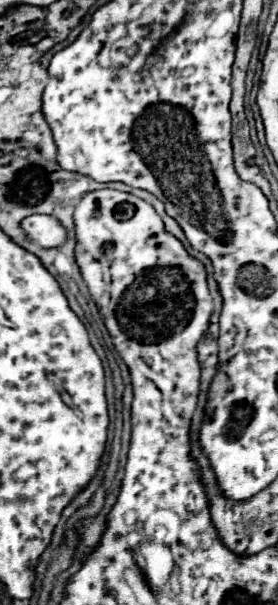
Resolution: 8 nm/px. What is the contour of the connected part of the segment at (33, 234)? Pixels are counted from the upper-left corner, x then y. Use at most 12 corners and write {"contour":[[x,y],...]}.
{"contour":[[44,214],[22,222],[30,240],[40,246],[60,246],[64,230]]}

